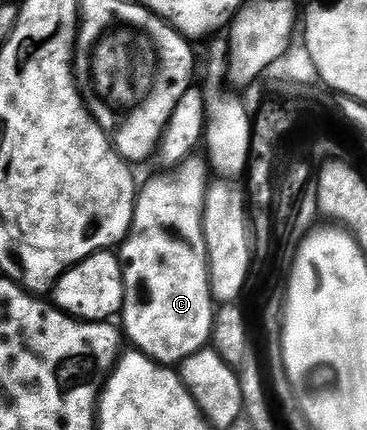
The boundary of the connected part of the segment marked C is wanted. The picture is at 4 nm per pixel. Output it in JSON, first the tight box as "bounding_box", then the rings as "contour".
{"bounding_box":[119,155,215,367],"contour":[[[190,155],[179,165],[153,177],[140,186],[133,226],[119,246],[125,307],[123,333],[133,340],[132,348],[166,367],[176,366],[195,351],[206,348],[213,336],[215,302],[209,286],[208,253],[204,241],[204,207],[211,173],[206,162]]]}

